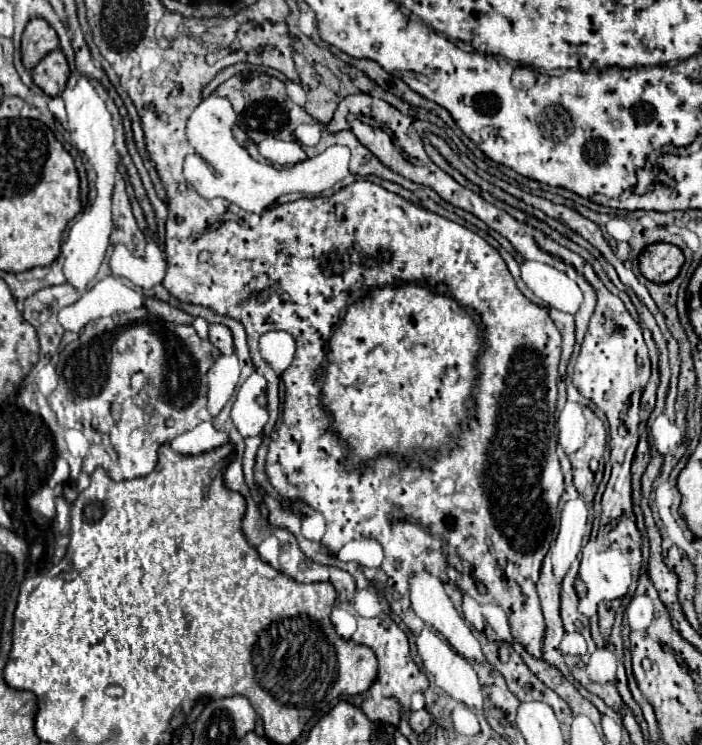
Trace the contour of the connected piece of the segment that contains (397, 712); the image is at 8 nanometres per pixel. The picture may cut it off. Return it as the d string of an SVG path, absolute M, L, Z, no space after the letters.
M367 697L363 703L361 703L361 711L371 719L371 721L383 721L383 723L389 723L389 725L397 725L399 719L401 719L401 707L399 703L389 697L389 699L383 699L379 705L373 703L371 697Z

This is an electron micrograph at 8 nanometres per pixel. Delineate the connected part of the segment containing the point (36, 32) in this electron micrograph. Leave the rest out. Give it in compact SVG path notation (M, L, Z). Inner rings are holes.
M31 19L21 39L21 61L25 69L33 69L47 53L59 47L57 33L45 19Z

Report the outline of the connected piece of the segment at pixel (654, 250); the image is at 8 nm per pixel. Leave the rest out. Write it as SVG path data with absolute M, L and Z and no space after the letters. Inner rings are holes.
M651 243L639 255L639 269L653 283L673 281L683 267L683 253L671 243Z

